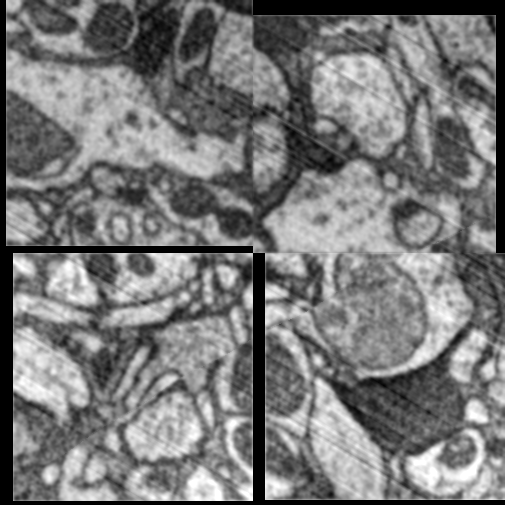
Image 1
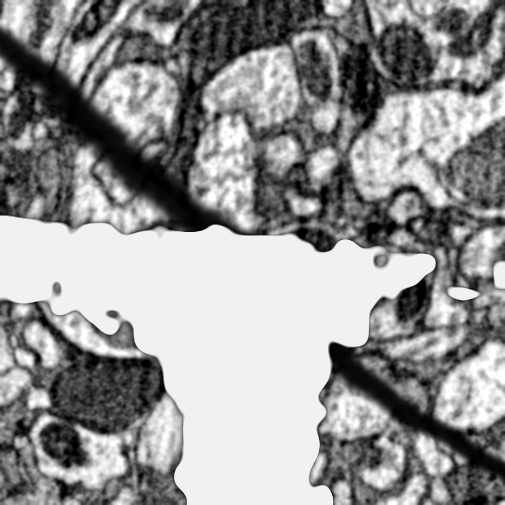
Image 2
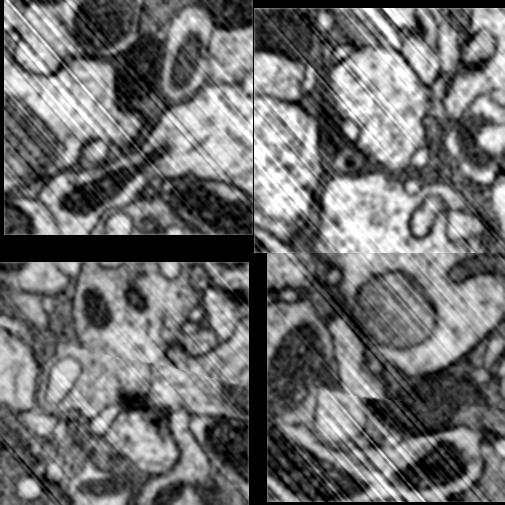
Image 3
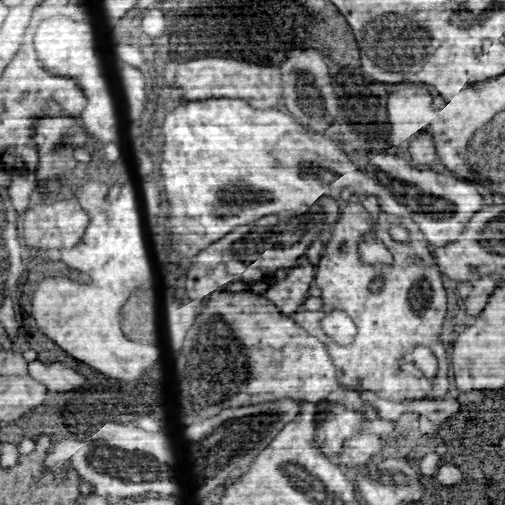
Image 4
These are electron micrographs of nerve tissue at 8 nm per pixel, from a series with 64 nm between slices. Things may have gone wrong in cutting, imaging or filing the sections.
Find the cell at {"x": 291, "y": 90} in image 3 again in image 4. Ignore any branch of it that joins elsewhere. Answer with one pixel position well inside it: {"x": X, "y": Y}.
{"x": 259, "y": 85}

